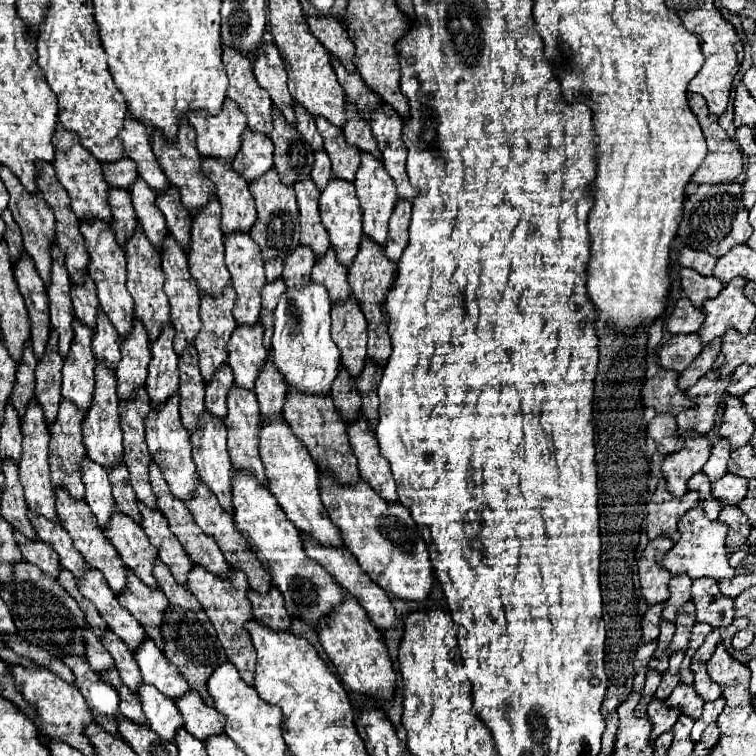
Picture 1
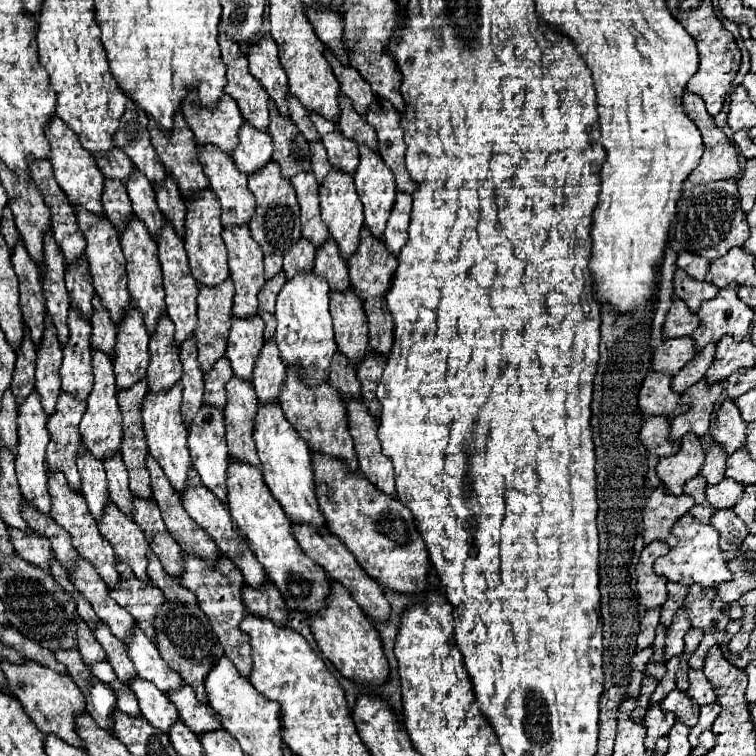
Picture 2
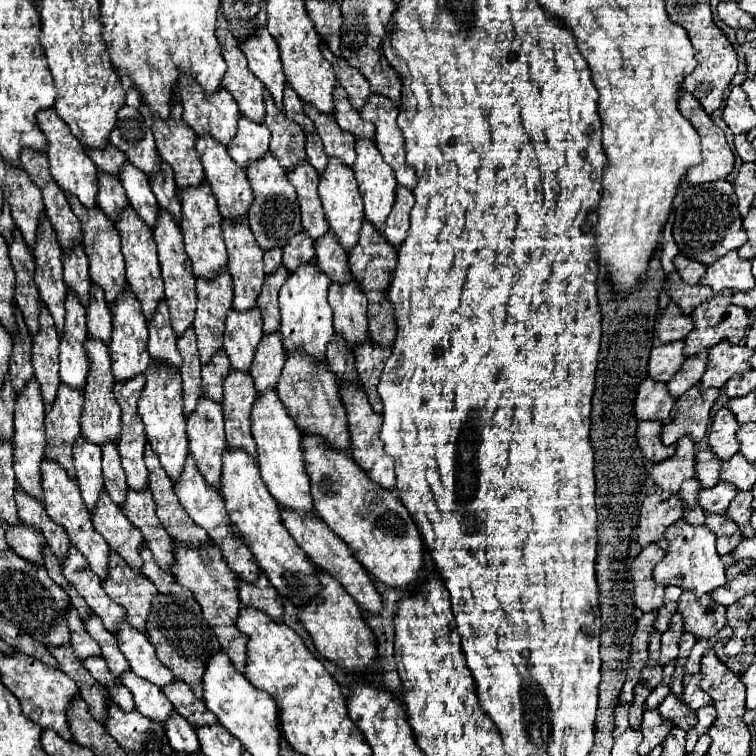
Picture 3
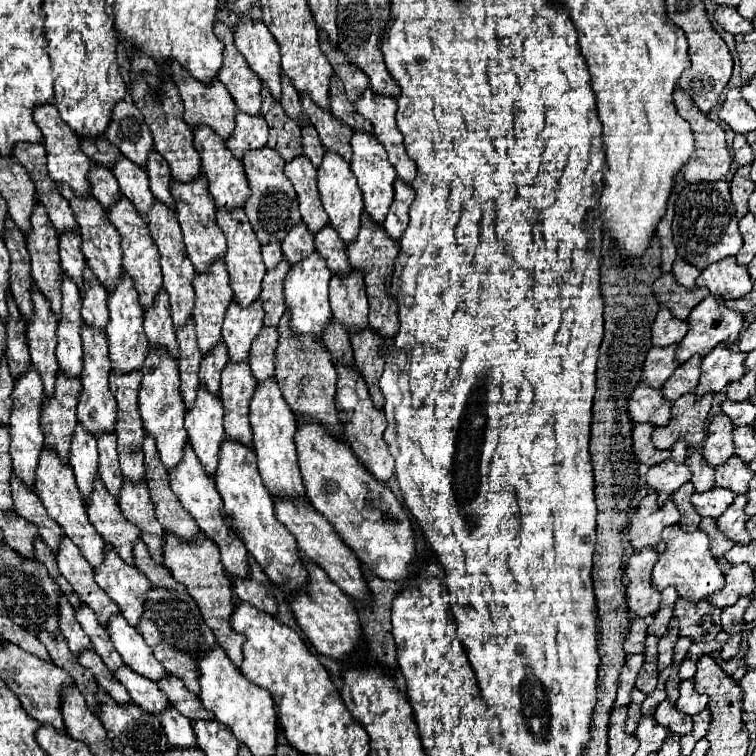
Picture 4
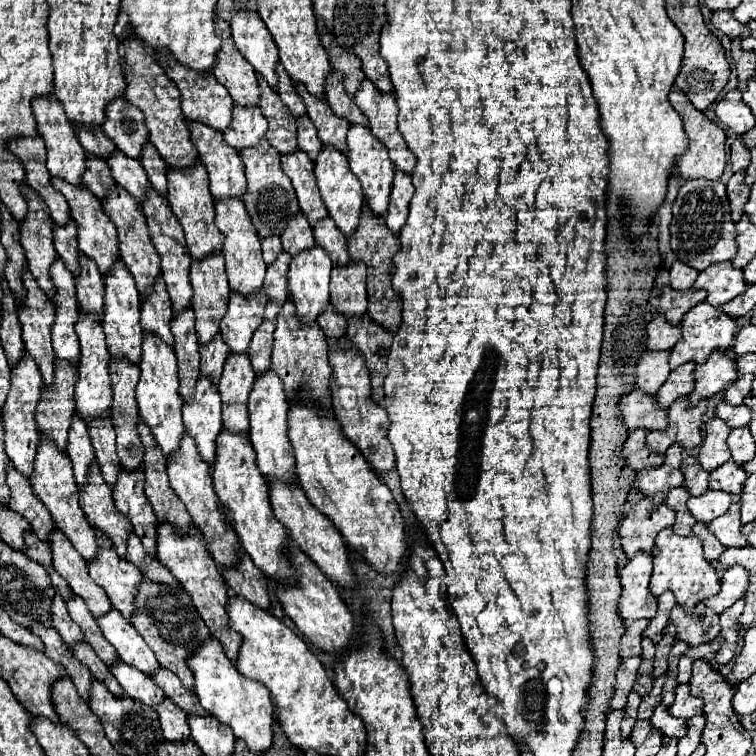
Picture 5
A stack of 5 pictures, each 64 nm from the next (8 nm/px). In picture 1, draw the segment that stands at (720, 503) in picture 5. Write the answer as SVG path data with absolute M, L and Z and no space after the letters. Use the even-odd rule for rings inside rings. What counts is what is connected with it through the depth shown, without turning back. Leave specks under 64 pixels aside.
M724 474L720 480L712 482L712 494L714 498L722 500L724 504L738 504L746 496L748 490L748 480L738 478L736 474Z

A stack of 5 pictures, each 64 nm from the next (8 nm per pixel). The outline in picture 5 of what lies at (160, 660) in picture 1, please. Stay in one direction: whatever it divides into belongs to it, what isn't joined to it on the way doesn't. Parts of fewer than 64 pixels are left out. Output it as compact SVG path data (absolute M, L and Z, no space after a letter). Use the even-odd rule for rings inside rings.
M112 608L108 614L98 618L96 622L102 628L102 634L106 636L106 640L116 648L122 662L134 666L136 670L148 676L154 676L154 672L158 672L160 664L154 652L144 642L144 638L136 632L136 628L130 622L126 622L122 614L118 614L118 610Z

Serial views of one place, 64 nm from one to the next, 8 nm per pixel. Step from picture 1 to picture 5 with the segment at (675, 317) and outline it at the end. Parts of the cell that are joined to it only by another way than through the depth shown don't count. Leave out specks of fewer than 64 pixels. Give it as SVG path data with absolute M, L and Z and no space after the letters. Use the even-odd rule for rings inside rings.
M656 314L648 326L648 350L668 350L682 338L680 326L670 324L662 314Z

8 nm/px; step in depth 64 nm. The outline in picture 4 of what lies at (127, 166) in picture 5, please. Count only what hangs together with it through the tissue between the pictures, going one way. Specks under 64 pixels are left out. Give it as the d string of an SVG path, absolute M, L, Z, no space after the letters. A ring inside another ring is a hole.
M122 158L122 162L118 162L118 166L114 166L112 172L120 184L122 194L134 204L140 216L146 216L156 200L154 194L150 192L146 170L134 166L134 162L130 162L128 158Z

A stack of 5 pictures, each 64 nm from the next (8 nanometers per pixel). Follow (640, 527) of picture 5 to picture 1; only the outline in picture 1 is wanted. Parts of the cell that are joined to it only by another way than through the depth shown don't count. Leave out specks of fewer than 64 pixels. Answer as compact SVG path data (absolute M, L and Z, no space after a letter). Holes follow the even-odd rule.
M666 480L658 482L658 490L654 492L652 500L648 502L648 516L646 516L646 530L648 538L656 536L670 536L674 542L680 538L678 520L700 502L698 492L686 492L684 496L676 498L666 490Z

